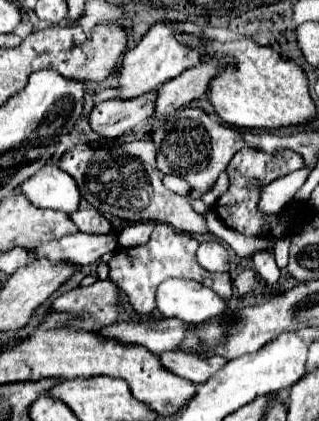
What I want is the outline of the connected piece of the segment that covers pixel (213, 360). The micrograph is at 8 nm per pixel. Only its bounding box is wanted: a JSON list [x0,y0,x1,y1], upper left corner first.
[159,351,225,385]

